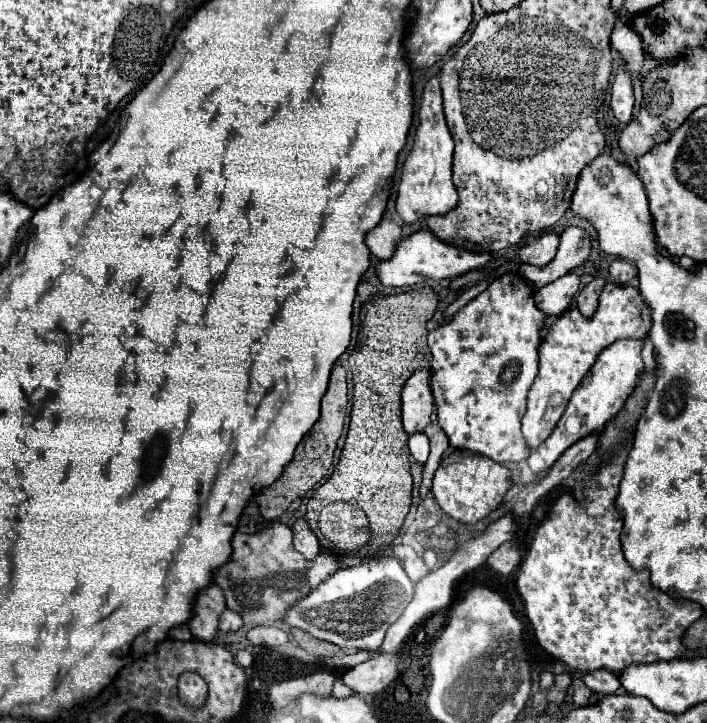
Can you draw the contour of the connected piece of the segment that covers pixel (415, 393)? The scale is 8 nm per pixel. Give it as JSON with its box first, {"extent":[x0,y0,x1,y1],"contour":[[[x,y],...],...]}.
{"extent":[402,372,434,434],"contour":[[[414,372],[402,388],[402,422],[408,434],[422,432],[430,424],[434,400],[430,392],[430,372]]]}

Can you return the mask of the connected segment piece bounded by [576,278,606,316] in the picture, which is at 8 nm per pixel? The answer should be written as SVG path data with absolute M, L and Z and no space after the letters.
M594 278L588 286L584 286L578 296L576 296L576 308L580 310L582 316L592 316L596 304L598 304L598 296L600 296L600 288L604 288L606 280L604 278Z

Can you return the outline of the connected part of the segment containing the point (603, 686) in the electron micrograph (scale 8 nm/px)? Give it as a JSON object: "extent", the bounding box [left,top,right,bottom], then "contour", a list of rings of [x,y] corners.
{"extent":[584,668,620,694],"contour":[[[600,668],[600,670],[592,670],[584,676],[584,684],[592,690],[592,692],[598,692],[598,694],[614,694],[618,692],[620,688],[620,682],[618,682],[618,676],[614,676],[612,672]]]}

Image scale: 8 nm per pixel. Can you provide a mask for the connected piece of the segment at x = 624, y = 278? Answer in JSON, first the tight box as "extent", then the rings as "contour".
{"extent":[610,260,636,284],"contour":[[[614,260],[610,264],[610,278],[618,284],[628,284],[636,278],[636,266],[626,260]]]}

